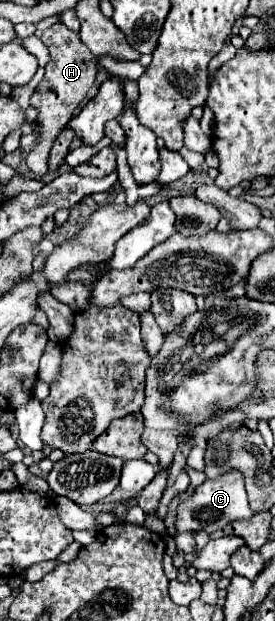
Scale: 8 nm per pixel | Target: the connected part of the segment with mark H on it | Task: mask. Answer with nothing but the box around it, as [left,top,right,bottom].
[26,23,97,178]

